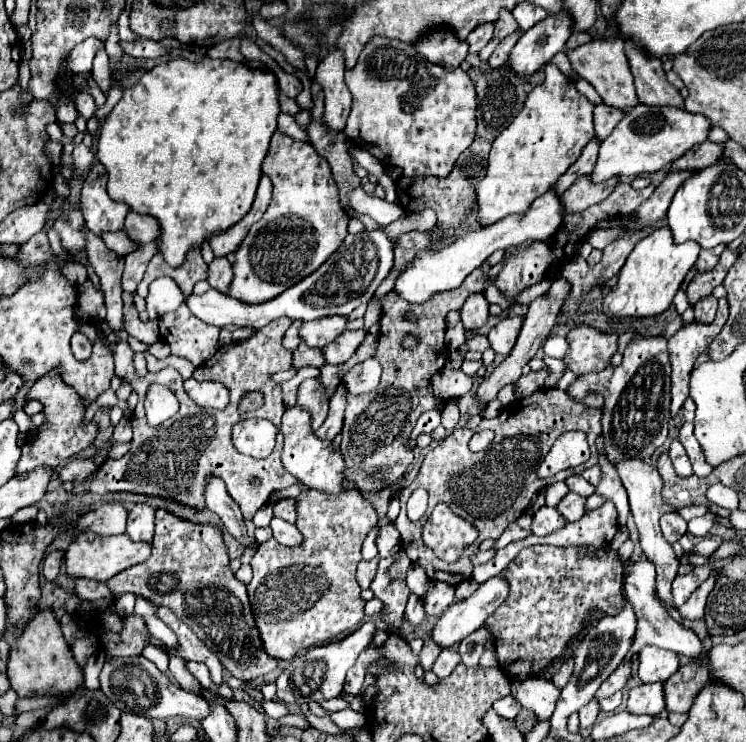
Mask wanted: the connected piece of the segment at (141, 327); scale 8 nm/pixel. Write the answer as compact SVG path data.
M122 293L122 299L124 299L124 327L126 331L144 341L148 347L154 345L158 339L160 339L160 331L158 331L158 325L152 325L152 323L142 323L138 319L138 311L132 307L132 297L128 293Z

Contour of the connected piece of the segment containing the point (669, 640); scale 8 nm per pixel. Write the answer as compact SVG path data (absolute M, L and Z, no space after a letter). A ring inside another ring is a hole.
M638 561L638 563L632 563L632 567L626 571L626 597L628 601L634 605L636 609L636 615L638 615L638 631L634 635L634 641L630 648L630 651L624 657L621 664L624 664L632 655L639 653L644 645L654 645L654 647L662 647L662 649L672 649L674 653L682 653L686 657L692 657L692 659L706 659L706 649L702 645L702 641L698 639L698 635L684 627L682 623L674 621L666 609L658 603L658 599L654 597L654 563L652 561Z

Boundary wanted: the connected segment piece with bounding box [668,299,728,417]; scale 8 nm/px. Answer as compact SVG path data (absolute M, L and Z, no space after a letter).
M720 299L716 319L712 323L698 323L694 319L682 325L680 331L668 339L672 357L672 417L678 413L690 393L690 373L694 369L694 361L722 331L726 319L728 299Z

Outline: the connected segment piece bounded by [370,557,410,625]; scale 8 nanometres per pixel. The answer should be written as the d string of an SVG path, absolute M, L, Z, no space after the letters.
M388 557L388 559L380 559L378 565L378 575L372 581L370 589L374 591L374 597L378 597L380 601L384 601L384 609L382 615L390 625L400 625L402 617L404 617L404 607L410 595L410 589L406 587L406 583L402 581L392 581L386 571L388 567L396 561L396 557Z

